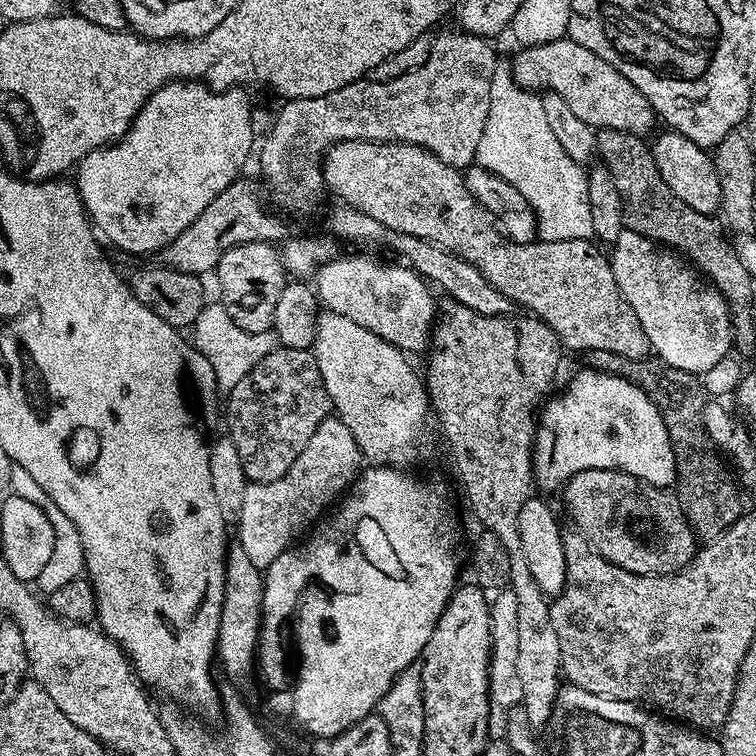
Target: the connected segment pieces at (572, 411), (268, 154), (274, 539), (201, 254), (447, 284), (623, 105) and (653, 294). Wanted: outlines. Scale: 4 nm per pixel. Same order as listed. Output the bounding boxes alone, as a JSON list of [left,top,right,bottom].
[[532,366,676,489],[258,29,498,212],[238,418,361,570],[162,178,289,277],[328,206,514,316],[510,38,658,137],[610,230,734,374]]

